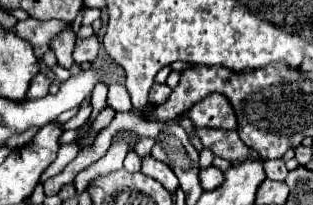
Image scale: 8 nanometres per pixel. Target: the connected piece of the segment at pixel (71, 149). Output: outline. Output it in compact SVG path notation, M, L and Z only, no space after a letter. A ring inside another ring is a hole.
M69 142L69 144L63 144L63 148L59 150L59 154L57 154L57 160L43 172L43 176L41 176L41 182L45 182L47 178L51 178L51 176L55 176L55 174L59 174L77 154L79 154L79 150L81 150L81 144L79 142Z

